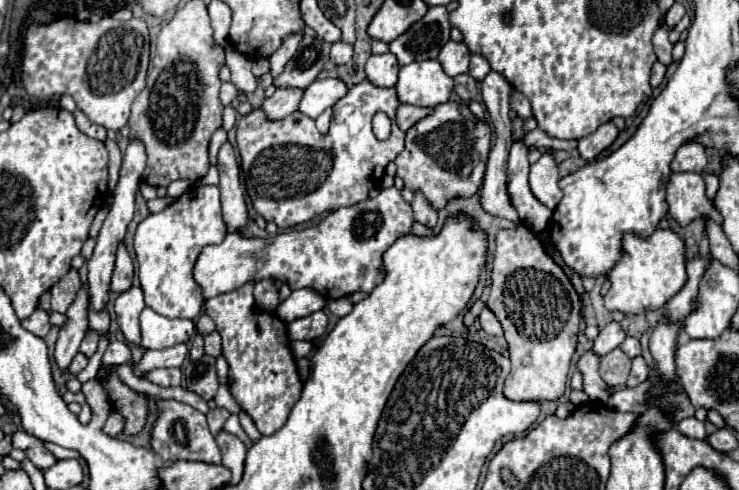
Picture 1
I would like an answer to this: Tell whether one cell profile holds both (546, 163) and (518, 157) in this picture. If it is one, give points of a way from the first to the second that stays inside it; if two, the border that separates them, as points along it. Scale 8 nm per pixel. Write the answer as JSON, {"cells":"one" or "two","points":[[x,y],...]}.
{"cells":"two","points":[[530,165],[528,181],[531,192],[533,192],[535,198],[541,204],[544,204],[549,210],[553,211]]}

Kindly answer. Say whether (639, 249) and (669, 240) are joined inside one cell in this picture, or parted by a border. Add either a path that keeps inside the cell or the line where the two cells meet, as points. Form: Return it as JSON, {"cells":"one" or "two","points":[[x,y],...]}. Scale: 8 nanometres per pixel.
{"cells":"one","points":[[656,249]]}

